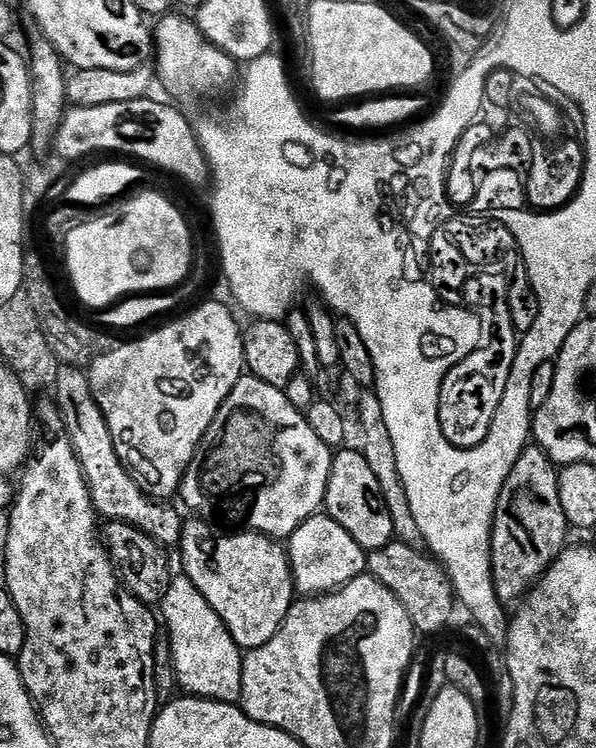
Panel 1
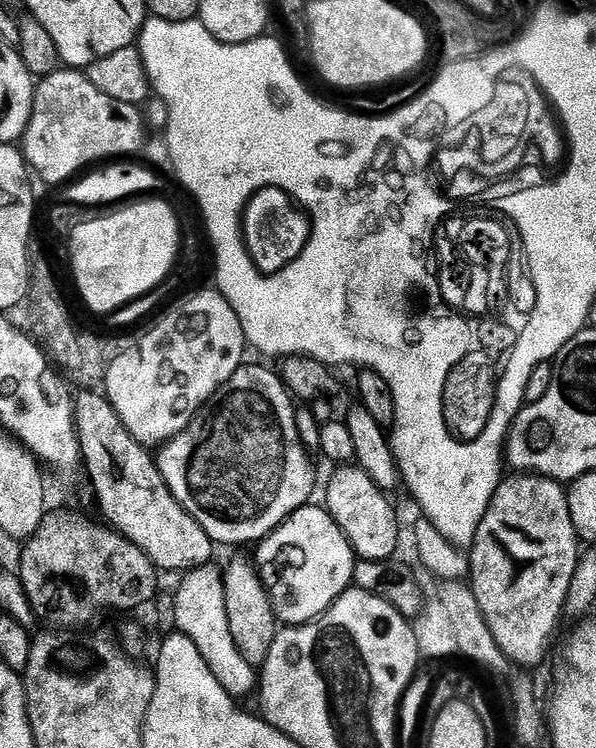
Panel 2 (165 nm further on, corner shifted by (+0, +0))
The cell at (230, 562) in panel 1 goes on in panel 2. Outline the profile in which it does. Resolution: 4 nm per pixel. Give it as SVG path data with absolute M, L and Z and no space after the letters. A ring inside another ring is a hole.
M236 554L227 562L222 575L230 630L234 634L238 650L242 658L246 658L246 662L254 666L262 666L270 654L270 646L276 641L278 631L276 614L272 611L272 604L268 600L268 590L260 579L255 563L241 554Z

